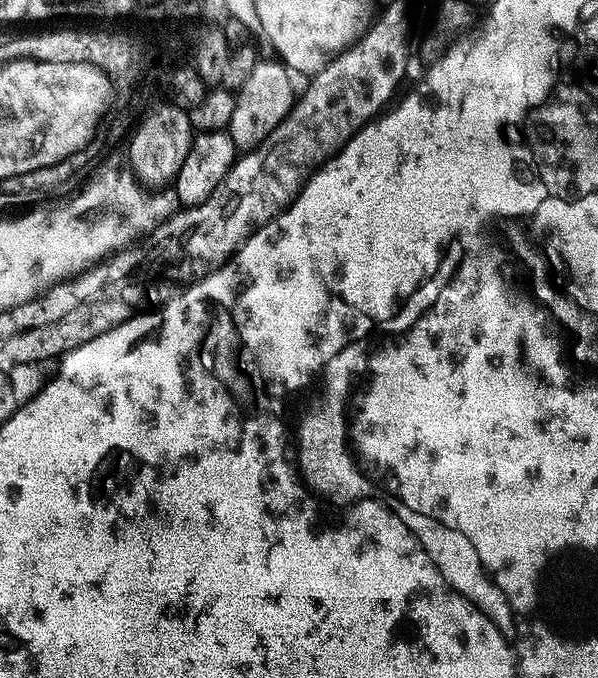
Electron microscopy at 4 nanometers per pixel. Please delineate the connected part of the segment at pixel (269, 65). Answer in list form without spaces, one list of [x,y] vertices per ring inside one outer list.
[[[272,60],[254,65],[252,73],[241,82],[240,92],[235,93],[234,114],[230,114],[226,131],[241,153],[256,149],[287,118],[288,112],[298,99],[297,89],[292,89],[293,77],[289,69],[283,63]]]

